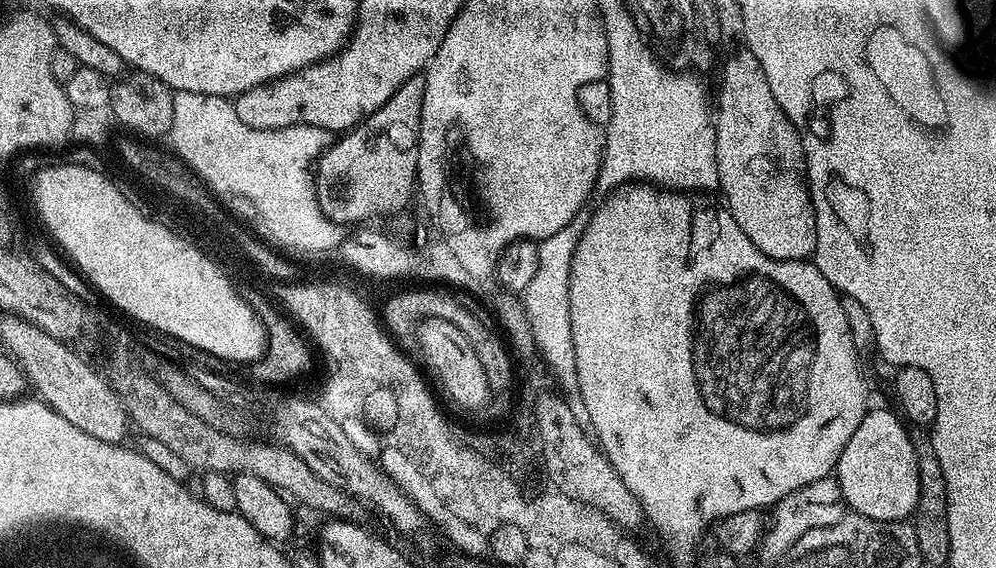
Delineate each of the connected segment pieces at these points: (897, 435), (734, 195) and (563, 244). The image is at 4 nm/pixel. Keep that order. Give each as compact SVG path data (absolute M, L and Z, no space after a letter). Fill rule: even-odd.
M875 408L865 412L858 430L850 434L846 450L840 452L834 479L840 483L845 505L855 515L907 521L918 506L918 458L905 421L895 411Z
M747 50L736 52L724 64L724 69L720 72L720 94L718 96L718 110L714 114L716 125L715 134L715 157L718 161L719 191L724 194L723 201L731 216L741 227L742 232L750 238L750 242L758 247L767 257L778 261L796 261L809 259L816 250L817 246L817 220L816 211L813 208L812 195L807 186L807 168L805 166L804 142L800 137L789 116L778 105L778 100L774 98L770 84L766 82L766 70L762 70L762 62L754 58L754 54Z
M573 222L558 230L558 234L550 234L550 238L539 241L538 270L522 293L522 315L530 322L537 349L540 349L543 355L544 352L548 355L549 362L553 364L551 367L568 382L576 379L574 334L570 320L570 272L581 233L581 225Z

